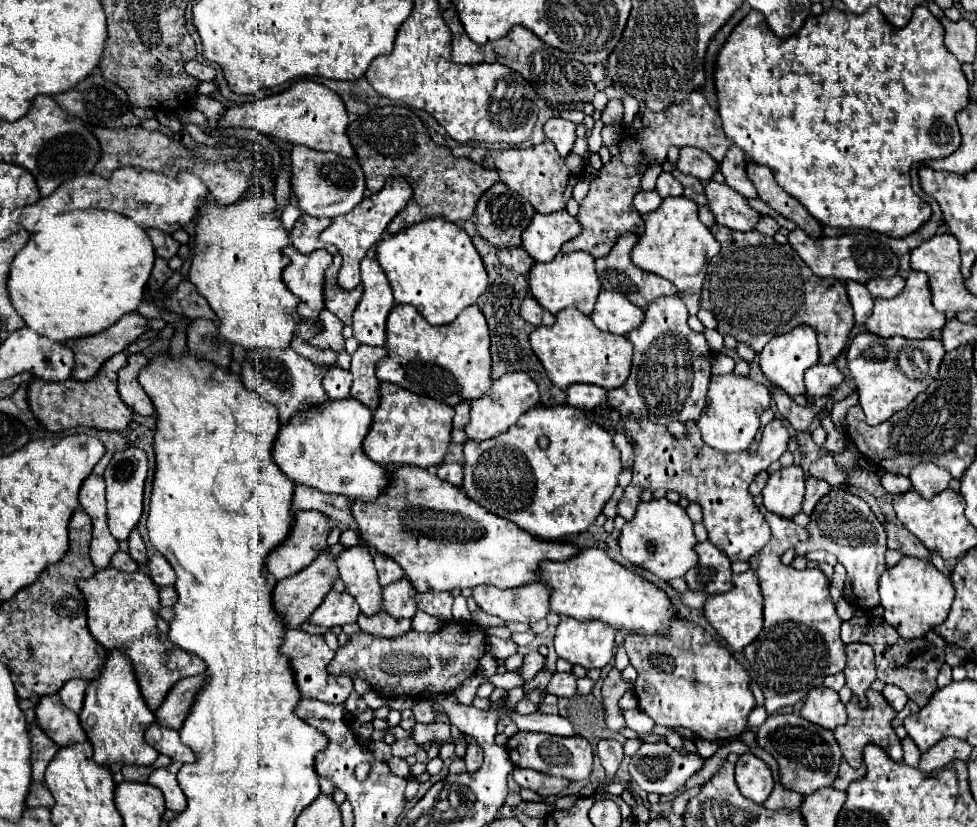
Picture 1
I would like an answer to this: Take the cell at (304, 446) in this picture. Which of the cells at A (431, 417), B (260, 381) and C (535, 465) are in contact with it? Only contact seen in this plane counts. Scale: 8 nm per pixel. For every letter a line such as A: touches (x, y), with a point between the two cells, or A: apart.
A: touches (363, 450)
B: touches (303, 410)
C: apart

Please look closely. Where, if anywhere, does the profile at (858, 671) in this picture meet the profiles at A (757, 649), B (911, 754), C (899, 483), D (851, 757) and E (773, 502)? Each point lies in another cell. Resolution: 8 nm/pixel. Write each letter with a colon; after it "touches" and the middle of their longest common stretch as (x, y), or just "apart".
A: touches (846, 658)
B: apart
C: apart
D: touches (866, 698)
E: apart

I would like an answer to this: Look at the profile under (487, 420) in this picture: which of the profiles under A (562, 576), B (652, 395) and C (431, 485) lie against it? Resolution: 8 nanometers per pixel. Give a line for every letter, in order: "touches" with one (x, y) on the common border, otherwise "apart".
A: apart
B: apart
C: apart

